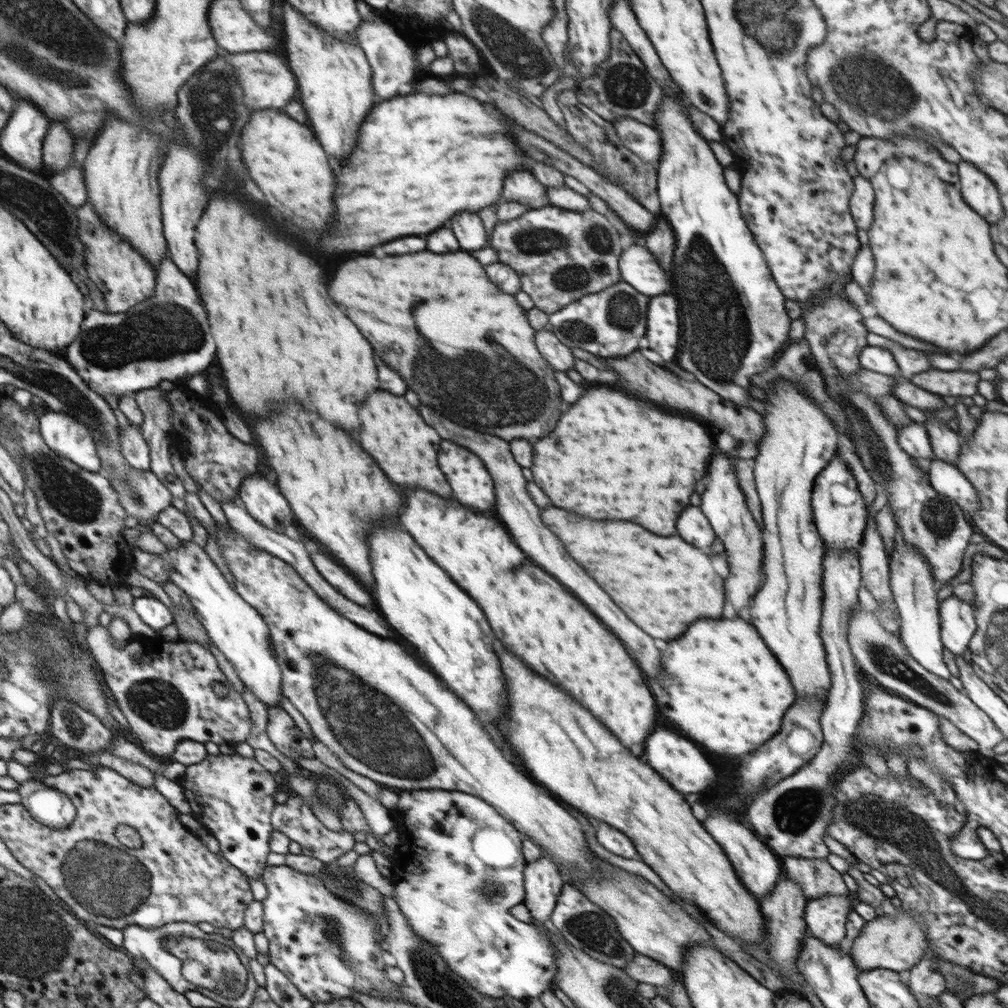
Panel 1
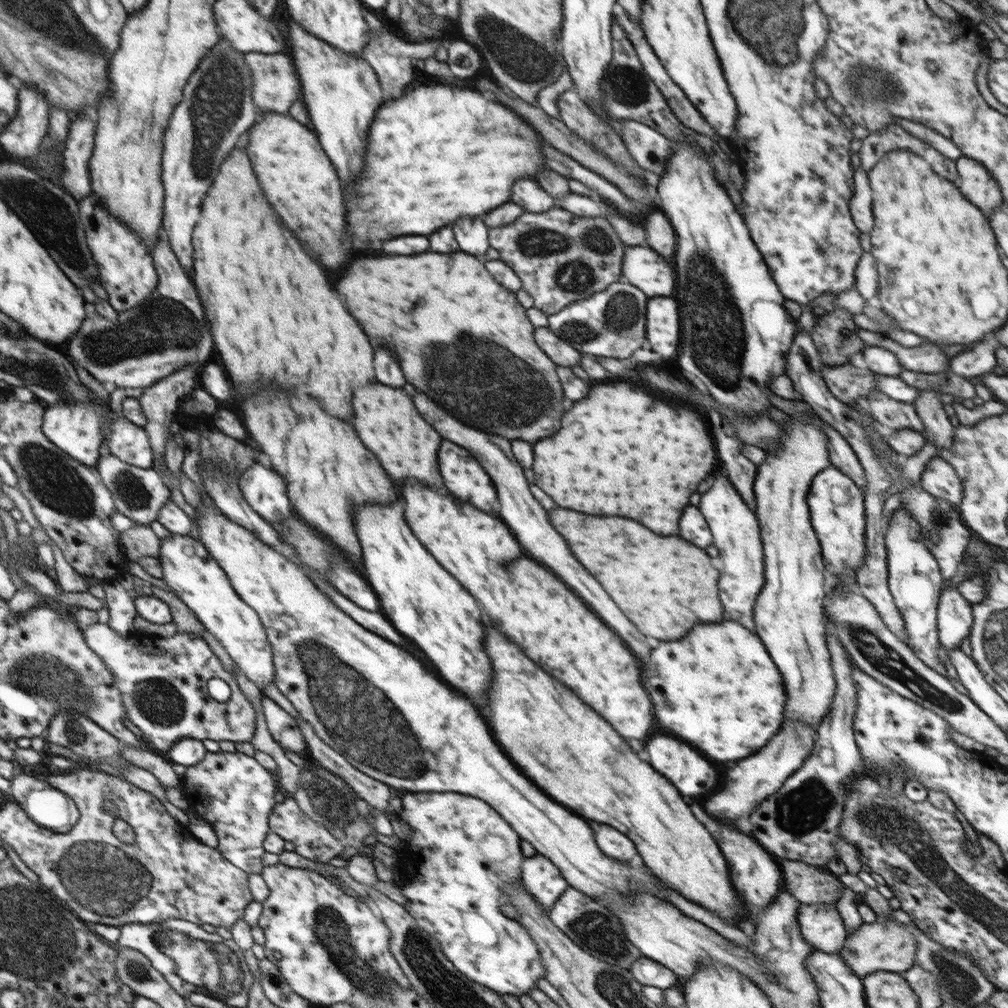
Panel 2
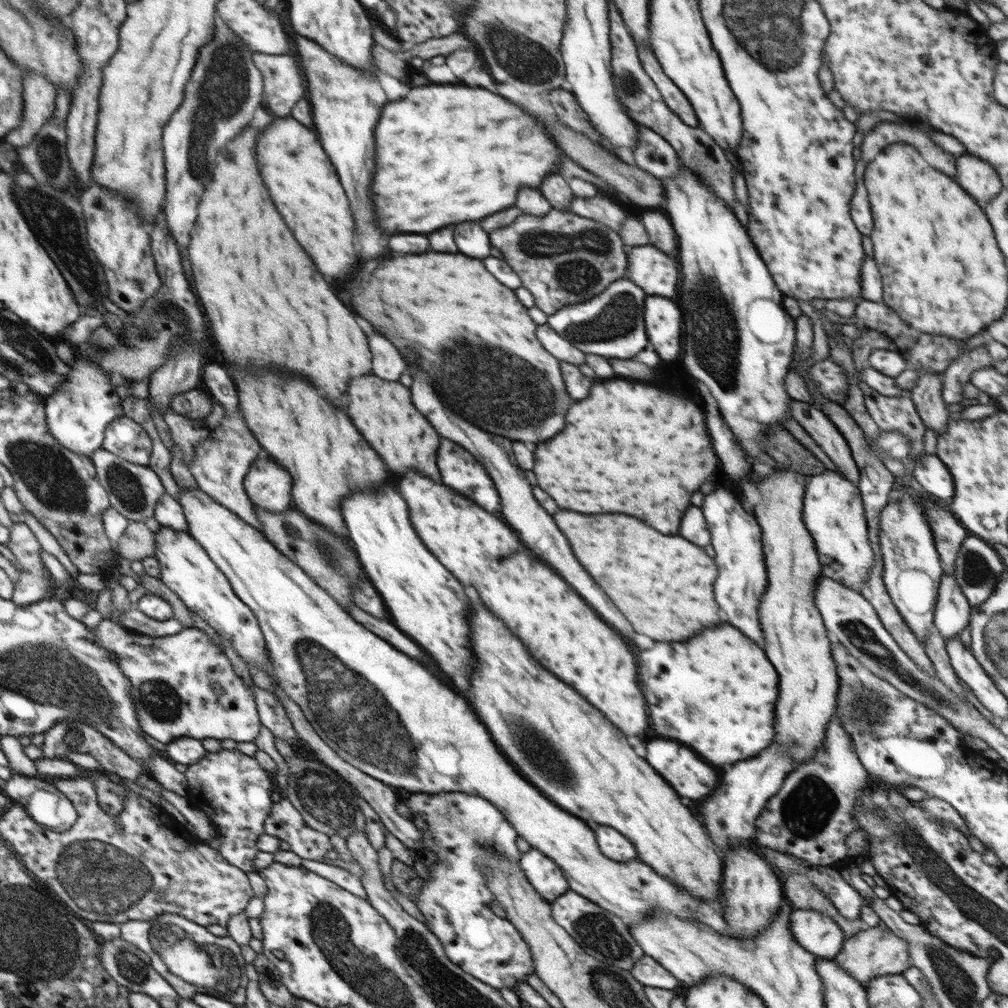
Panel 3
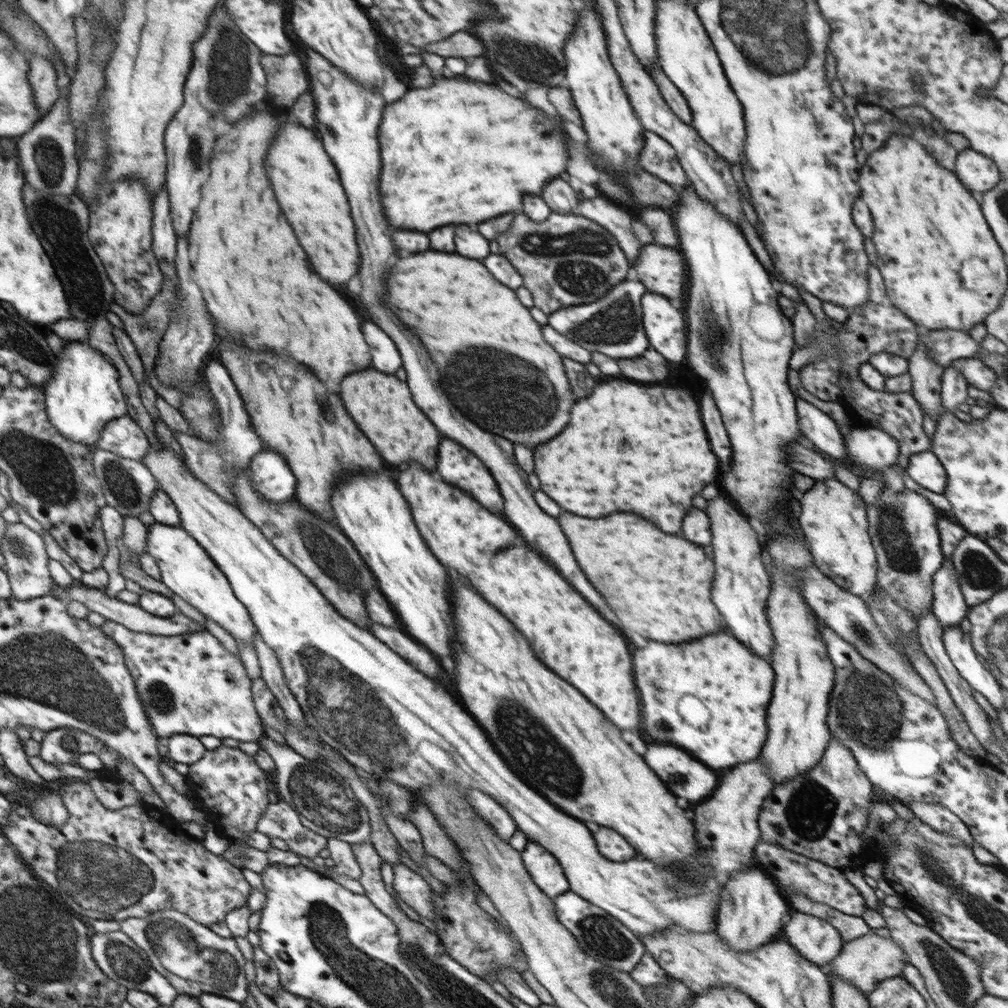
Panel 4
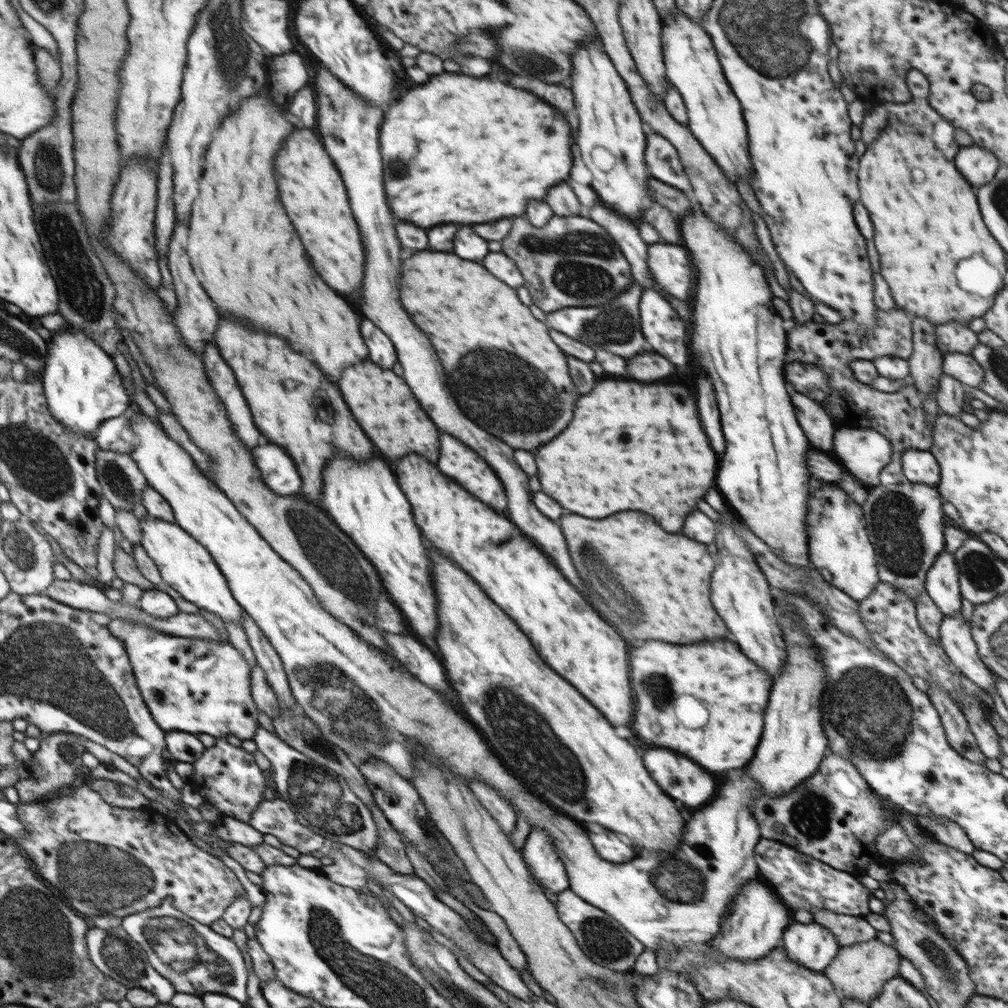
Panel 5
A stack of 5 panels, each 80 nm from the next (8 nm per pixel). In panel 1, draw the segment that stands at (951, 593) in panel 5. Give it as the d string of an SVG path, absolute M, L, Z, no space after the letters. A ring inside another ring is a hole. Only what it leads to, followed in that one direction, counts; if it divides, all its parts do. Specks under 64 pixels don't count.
M952 595L941 602L939 614L943 645L955 655L964 654L977 629L972 606Z

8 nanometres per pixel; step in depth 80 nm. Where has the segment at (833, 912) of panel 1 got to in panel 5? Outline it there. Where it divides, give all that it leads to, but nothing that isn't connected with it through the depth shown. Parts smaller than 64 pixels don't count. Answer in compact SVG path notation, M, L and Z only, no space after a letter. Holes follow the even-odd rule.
M796 919L784 929L781 947L792 962L820 974L824 974L840 948L829 928L816 921L804 924Z

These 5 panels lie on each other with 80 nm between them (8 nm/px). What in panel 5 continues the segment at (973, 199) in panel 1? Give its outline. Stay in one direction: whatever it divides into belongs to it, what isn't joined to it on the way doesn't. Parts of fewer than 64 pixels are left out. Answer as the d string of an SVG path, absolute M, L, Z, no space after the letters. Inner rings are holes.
M982 146L960 148L956 154L956 168L976 188L992 182L998 172L1000 161Z

